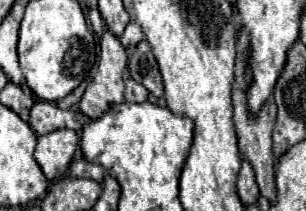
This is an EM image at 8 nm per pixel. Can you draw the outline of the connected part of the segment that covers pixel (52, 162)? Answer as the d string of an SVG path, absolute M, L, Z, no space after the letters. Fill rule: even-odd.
M68 128L38 136L38 146L36 146L34 158L40 164L40 168L48 180L64 176L68 172L68 166L74 158L78 142L80 142L78 134Z

